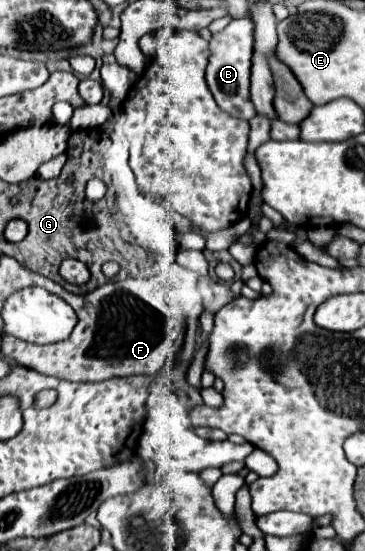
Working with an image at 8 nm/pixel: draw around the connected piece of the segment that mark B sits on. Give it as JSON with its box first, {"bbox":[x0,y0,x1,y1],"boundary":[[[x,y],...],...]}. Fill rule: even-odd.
{"bbox":[206,17,256,119],"boundary":[[[249,17],[232,19],[228,27],[224,27],[220,33],[214,33],[208,49],[208,65],[206,65],[206,83],[208,89],[218,103],[222,111],[228,111],[234,117],[240,119],[252,119],[256,115],[256,109],[250,101],[250,59],[253,55],[254,24]]]}

